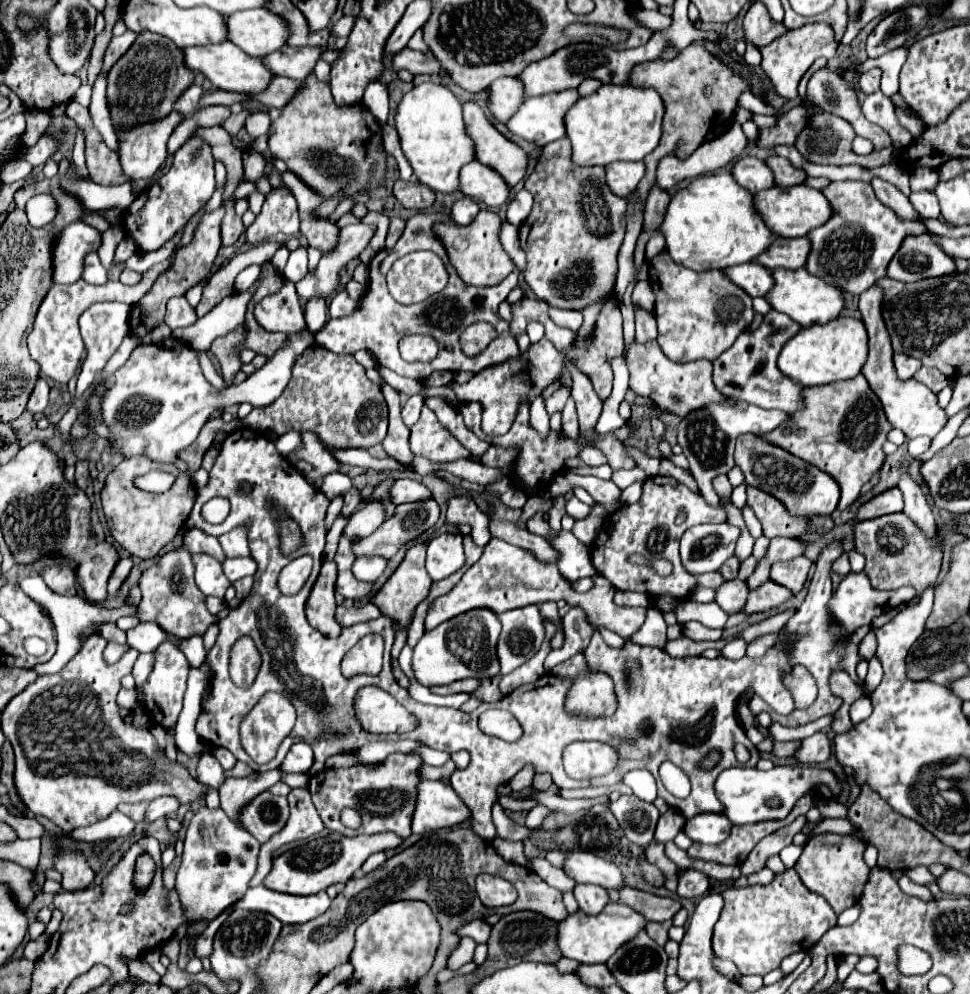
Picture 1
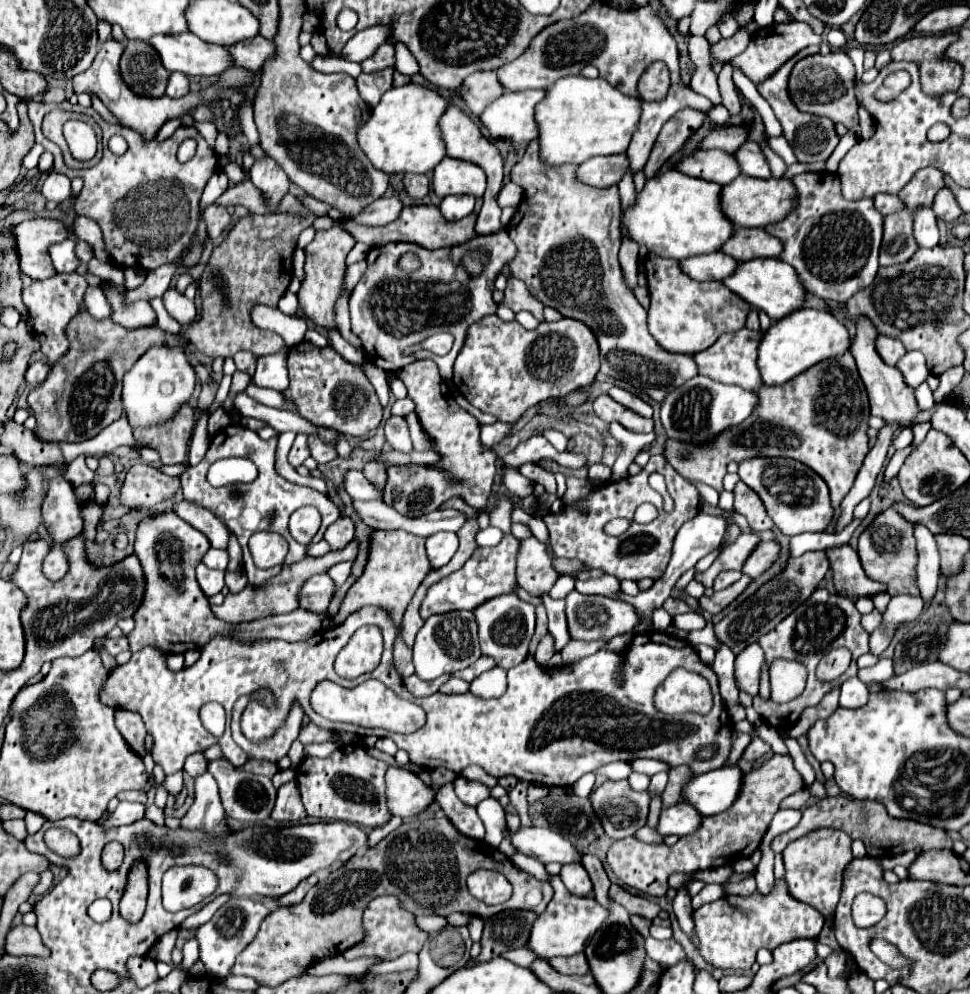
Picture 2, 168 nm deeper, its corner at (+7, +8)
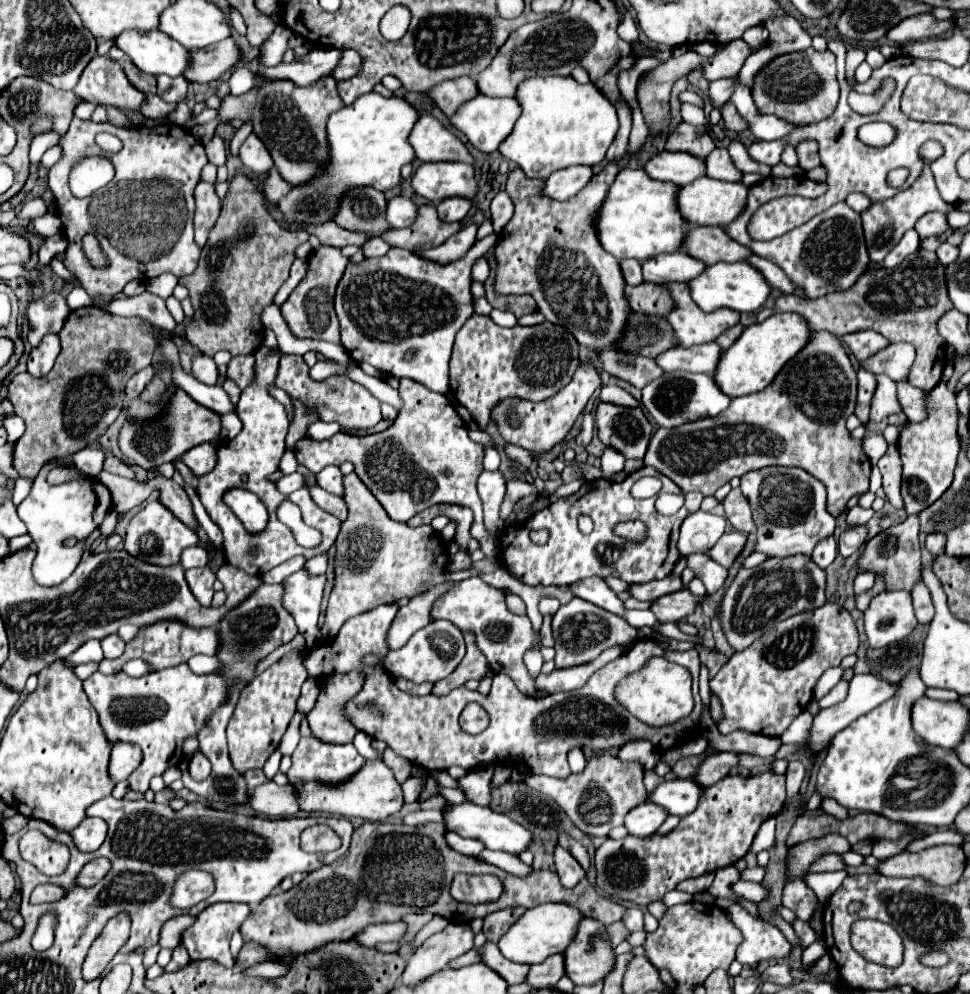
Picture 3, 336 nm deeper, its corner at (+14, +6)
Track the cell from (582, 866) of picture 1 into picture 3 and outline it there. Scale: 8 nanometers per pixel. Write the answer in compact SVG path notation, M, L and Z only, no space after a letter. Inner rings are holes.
M454 804L450 810L444 810L444 820L446 820L446 828L450 832L480 840L490 850L502 850L508 854L522 854L524 850L530 850L530 846L532 846L532 832L528 828L510 820L504 814L498 814L498 812L478 806L478 804Z

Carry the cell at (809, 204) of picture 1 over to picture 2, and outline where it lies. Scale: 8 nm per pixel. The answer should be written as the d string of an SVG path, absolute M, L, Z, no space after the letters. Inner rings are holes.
M737 176L733 182L721 186L721 212L725 218L735 226L745 228L763 228L769 222L779 222L789 210L795 206L795 186L791 180L781 178L749 178L749 176Z

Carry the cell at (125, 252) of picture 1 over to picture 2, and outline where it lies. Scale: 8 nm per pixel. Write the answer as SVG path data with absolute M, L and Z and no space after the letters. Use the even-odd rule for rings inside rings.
M78 240L75 250L76 256L84 264L87 264L94 257L93 248L85 241Z

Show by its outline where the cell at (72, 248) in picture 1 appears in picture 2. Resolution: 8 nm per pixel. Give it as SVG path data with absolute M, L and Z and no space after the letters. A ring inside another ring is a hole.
M35 218L21 222L13 228L17 254L21 262L21 274L27 274L33 280L45 280L53 274L53 262L49 258L49 246L53 242L65 240L69 236L67 226L61 220Z

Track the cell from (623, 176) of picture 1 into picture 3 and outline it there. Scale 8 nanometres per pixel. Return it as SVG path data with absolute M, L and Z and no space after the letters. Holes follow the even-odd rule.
M570 166L548 176L544 194L554 200L568 200L576 196L594 176L592 166Z

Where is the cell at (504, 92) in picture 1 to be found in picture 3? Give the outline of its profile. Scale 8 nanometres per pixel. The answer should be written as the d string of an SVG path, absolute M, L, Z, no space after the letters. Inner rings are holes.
M462 76L458 80L446 80L444 84L438 84L428 94L436 100L436 104L442 108L442 112L446 116L454 116L454 112L458 112L458 108L462 104L466 104L468 100L472 100L480 92L478 92L474 78Z

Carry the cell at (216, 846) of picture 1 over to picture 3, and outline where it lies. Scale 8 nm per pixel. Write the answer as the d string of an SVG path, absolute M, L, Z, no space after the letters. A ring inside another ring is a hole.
M196 752L196 754L192 756L192 760L190 760L188 772L190 772L190 776L192 776L196 782L206 780L206 776L210 776L210 762L208 762L208 758L206 758L202 752Z

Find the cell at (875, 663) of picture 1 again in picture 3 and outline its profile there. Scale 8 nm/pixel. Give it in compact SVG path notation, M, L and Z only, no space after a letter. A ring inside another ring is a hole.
M906 590L880 592L864 612L864 626L870 648L884 648L906 638L918 620L912 610L912 598Z

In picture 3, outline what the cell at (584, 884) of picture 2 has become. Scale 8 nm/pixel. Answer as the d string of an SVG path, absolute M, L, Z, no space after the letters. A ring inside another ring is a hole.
M556 846L556 850L554 850L554 864L556 864L560 884L564 888L574 888L584 878L582 866L560 846Z

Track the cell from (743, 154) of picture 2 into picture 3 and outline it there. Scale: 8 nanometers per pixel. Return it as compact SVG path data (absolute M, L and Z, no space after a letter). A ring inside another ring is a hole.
M718 146L706 158L706 174L714 180L728 180L728 182L738 182L744 176L744 172L740 172L732 162L726 146Z

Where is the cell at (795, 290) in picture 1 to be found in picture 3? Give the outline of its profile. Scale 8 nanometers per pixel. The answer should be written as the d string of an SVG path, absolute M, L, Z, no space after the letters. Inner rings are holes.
M716 262L712 266L708 266L700 276L696 276L694 280L688 282L690 292L694 302L704 310L704 312L712 312L716 308L732 308L738 312L758 312L764 302L770 296L770 284L766 284L762 272L758 272L758 268L754 268L748 262Z

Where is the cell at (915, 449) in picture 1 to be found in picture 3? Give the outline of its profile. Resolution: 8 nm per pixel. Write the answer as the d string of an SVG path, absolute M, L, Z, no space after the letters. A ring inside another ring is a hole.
M882 434L864 438L864 454L870 458L872 464L876 464L886 454L886 450L888 450L888 442Z

